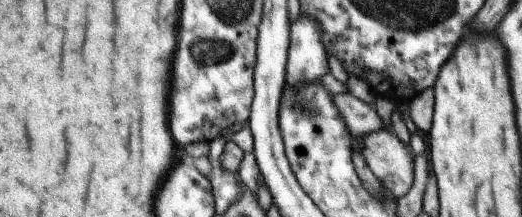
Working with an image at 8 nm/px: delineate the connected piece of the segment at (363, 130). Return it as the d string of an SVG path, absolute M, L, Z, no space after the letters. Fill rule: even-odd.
M350 92L333 95L335 105L345 118L351 137L359 140L375 130L381 130L381 120L373 104L365 103Z

